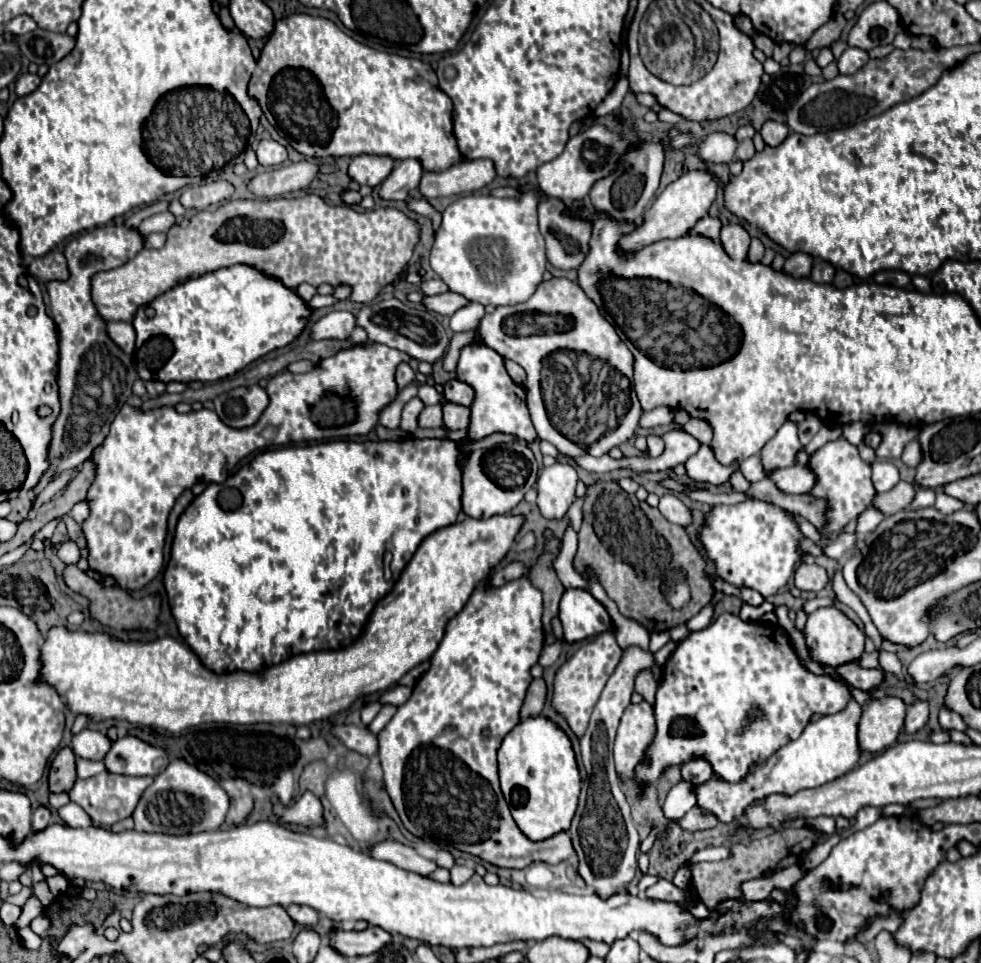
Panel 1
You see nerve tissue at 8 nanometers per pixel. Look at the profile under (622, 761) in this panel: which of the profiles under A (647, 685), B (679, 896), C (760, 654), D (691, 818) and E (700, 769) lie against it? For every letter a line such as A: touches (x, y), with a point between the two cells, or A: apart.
A: touches (648, 703)
B: apart
C: touches (650, 744)
D: apart
E: apart

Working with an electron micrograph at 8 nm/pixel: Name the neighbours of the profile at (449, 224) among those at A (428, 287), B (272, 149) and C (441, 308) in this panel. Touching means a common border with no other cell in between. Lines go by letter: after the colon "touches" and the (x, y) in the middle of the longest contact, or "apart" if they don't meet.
A: touches (444, 283)
B: apart
C: touches (462, 295)

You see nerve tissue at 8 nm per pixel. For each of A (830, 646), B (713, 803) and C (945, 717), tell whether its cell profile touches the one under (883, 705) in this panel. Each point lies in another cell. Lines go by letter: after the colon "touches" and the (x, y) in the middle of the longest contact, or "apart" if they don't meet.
A: apart
B: touches (856, 730)
C: apart

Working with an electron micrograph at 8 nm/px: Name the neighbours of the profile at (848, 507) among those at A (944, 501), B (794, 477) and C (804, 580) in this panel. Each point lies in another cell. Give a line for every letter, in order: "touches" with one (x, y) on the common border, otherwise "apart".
A: apart
B: touches (815, 477)
C: apart

